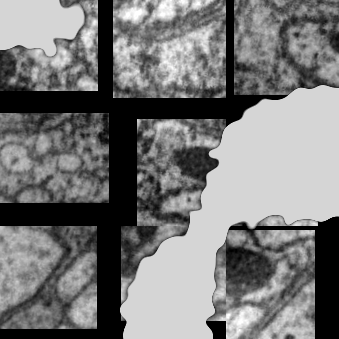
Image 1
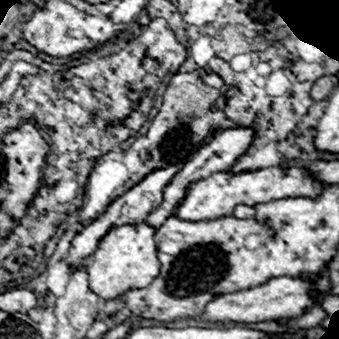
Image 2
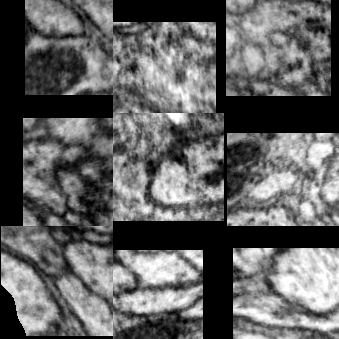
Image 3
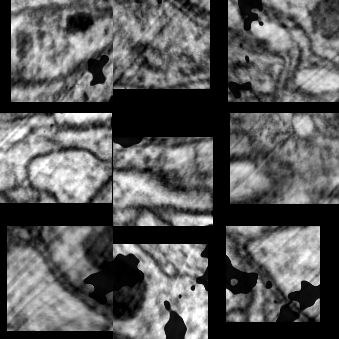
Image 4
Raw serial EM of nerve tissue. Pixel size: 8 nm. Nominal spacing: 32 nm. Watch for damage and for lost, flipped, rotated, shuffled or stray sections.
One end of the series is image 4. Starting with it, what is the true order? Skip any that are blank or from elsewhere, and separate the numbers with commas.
4, 2, 1, 3

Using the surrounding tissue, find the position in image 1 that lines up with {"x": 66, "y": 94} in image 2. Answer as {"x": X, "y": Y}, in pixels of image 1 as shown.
{"x": 242, "y": 33}

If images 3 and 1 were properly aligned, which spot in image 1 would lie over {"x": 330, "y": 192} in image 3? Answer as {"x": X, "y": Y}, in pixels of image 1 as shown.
{"x": 119, "y": 45}

